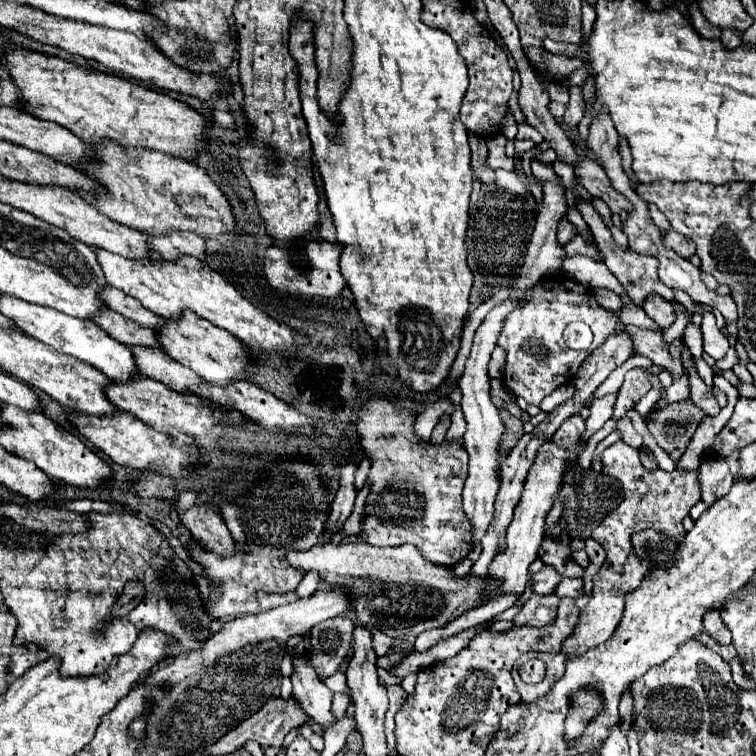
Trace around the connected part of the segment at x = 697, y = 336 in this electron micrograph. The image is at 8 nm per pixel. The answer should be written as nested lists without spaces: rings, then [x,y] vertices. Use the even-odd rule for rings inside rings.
[[[688,321],[686,331],[684,331],[684,339],[686,339],[686,347],[690,349],[694,359],[702,357],[702,331],[698,325],[694,325],[692,321]]]

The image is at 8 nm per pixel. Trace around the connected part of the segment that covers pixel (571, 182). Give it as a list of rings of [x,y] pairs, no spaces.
[[[556,157],[556,161],[552,163],[552,169],[556,171],[556,175],[560,175],[562,183],[566,185],[566,189],[572,189],[576,193],[576,177],[574,177],[574,167],[570,163],[566,163],[564,159]]]

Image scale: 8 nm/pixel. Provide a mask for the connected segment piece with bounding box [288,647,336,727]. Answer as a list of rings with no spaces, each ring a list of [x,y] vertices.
[[[296,647],[288,649],[290,657],[292,657],[292,683],[294,683],[294,691],[292,695],[296,697],[296,701],[306,709],[306,713],[310,717],[314,717],[316,723],[320,723],[322,727],[332,725],[336,719],[330,713],[330,705],[332,705],[332,697],[334,693],[320,681],[318,673],[314,671],[314,667],[306,661],[306,657],[296,657]]]

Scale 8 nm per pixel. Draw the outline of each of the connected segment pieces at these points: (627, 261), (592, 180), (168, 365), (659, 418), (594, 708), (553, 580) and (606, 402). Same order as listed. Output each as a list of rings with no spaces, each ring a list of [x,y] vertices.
[[[578,201],[578,211],[580,211],[580,215],[584,217],[584,221],[588,223],[588,227],[592,229],[592,235],[594,235],[594,239],[596,239],[596,247],[604,253],[604,263],[606,263],[608,271],[610,271],[610,273],[618,279],[618,283],[626,289],[626,295],[632,299],[632,303],[634,303],[636,307],[642,307],[644,299],[646,299],[648,295],[652,295],[652,293],[664,297],[664,299],[670,301],[670,303],[676,303],[674,291],[672,291],[670,287],[662,285],[662,281],[658,279],[658,265],[656,265],[654,257],[642,257],[642,255],[630,253],[630,249],[624,249],[622,245],[618,245],[618,243],[612,239],[612,235],[610,235],[606,223],[602,221],[600,213],[598,213],[590,203],[580,203],[580,201]]]
[[[582,159],[582,163],[576,167],[576,175],[580,177],[580,183],[584,185],[584,189],[592,197],[602,199],[612,213],[622,213],[622,211],[630,213],[634,209],[632,203],[610,185],[604,169],[592,159]]]
[[[134,345],[134,347],[130,347],[130,351],[134,355],[138,373],[164,383],[168,389],[178,389],[178,391],[190,393],[192,383],[202,381],[196,373],[192,373],[190,369],[184,369],[172,357],[166,357],[166,353],[162,353],[162,349],[148,349],[148,347]]]
[[[686,399],[656,411],[646,425],[652,431],[658,447],[662,447],[672,461],[678,461],[704,417],[706,413]]]
[[[584,687],[570,697],[570,711],[566,715],[566,745],[574,747],[576,739],[582,737],[586,725],[598,715],[606,711],[606,703],[602,701],[602,693],[598,689]]]
[[[544,565],[536,575],[534,575],[534,581],[532,581],[532,589],[534,593],[554,593],[556,585],[562,581],[562,575],[552,567],[552,565]]]
[[[610,393],[610,395],[604,395],[604,397],[600,397],[600,399],[594,399],[594,401],[590,403],[590,417],[586,419],[586,431],[584,431],[582,437],[580,437],[580,445],[582,445],[582,447],[586,447],[588,439],[612,417],[616,397],[618,397],[618,393]]]

